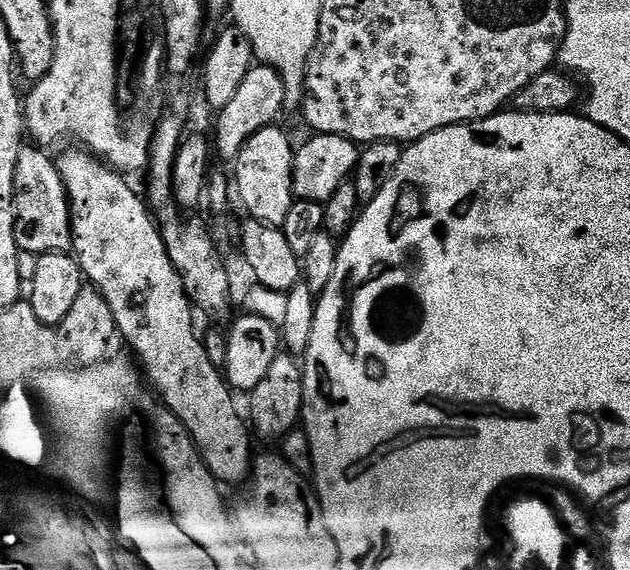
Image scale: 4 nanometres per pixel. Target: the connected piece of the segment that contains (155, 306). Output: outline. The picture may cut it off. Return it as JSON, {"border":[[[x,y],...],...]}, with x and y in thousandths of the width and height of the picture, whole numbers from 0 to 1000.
{"border":[[[132,260],[114,261],[121,263],[108,263],[92,277],[92,289],[102,326],[108,332],[108,361],[114,368],[114,439],[133,474],[135,489],[168,519],[175,547],[181,547],[189,591],[200,593],[216,612],[229,633],[237,663],[267,711],[262,714],[305,760],[311,784],[337,830],[356,849],[381,846],[387,837],[389,844],[403,825],[402,763],[397,760],[395,742],[389,728],[387,733],[381,728],[381,719],[368,700],[371,686],[362,675],[352,649],[333,632],[333,619],[324,604],[324,586],[317,579],[311,581],[311,565],[305,560],[308,532],[292,509],[292,489],[286,486],[286,475],[276,470],[270,456],[267,437],[254,412],[254,398],[238,374],[233,353],[210,335],[210,326],[203,321],[208,318],[192,300],[179,298],[170,284],[160,284],[151,270]]]}

